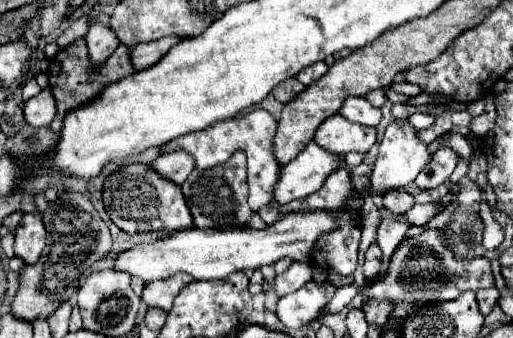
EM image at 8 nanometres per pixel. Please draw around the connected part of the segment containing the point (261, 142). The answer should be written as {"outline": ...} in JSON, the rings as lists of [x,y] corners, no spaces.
{"outline":[[[255,109],[251,113],[247,113],[245,117],[235,117],[229,121],[221,121],[215,123],[213,127],[205,129],[205,131],[197,131],[197,133],[189,133],[185,137],[177,137],[175,141],[169,141],[169,145],[163,147],[163,151],[171,151],[171,149],[185,149],[187,153],[191,153],[197,161],[197,169],[209,169],[215,165],[221,165],[225,159],[229,159],[235,151],[245,151],[247,153],[247,184],[248,184],[248,205],[257,211],[263,205],[273,201],[273,189],[279,181],[281,169],[271,153],[271,145],[273,145],[273,137],[275,137],[275,129],[277,129],[277,121],[263,109]]]}

